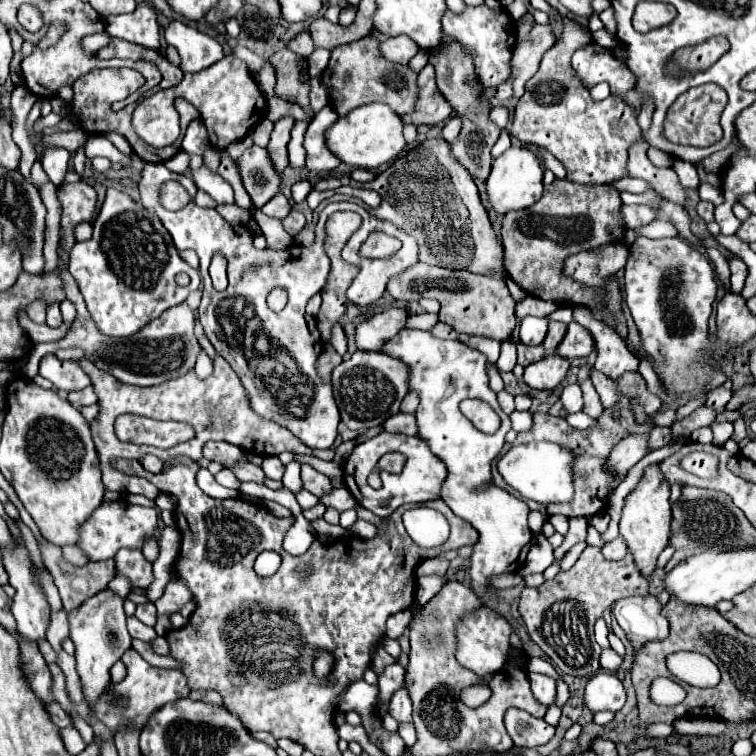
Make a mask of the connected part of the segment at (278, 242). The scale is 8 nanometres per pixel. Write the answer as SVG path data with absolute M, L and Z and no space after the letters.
M260 209L253 212L264 238L266 238L267 248L270 250L282 250L289 248L293 244L293 238L284 230L279 219L271 218L263 214Z

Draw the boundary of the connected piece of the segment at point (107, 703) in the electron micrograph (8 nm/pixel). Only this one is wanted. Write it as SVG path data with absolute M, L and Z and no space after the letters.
M126 650L122 656L122 662L126 664L126 670L128 670L126 678L120 684L112 684L110 692L104 694L102 700L98 700L90 708L92 716L100 718L104 724L114 724L114 730L126 728L126 726L142 728L154 710L178 698L186 698L190 694L188 680L182 672L154 668L136 650Z

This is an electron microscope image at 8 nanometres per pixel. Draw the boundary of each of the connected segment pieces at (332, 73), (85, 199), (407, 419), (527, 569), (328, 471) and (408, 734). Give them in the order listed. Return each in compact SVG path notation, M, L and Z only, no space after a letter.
M366 36L358 42L334 48L328 68L324 70L324 80L330 86L332 106L340 116L370 102L384 102L396 114L406 114L414 110L414 100L418 92L416 74L408 66L384 60L378 52L378 40L374 36Z
M80 178L78 182L59 186L58 200L62 202L60 226L64 232L64 248L70 252L70 248L74 246L74 226L84 220L92 222L96 214L96 190Z
M396 414L396 416L390 416L384 424L382 424L384 432L402 432L406 436L416 436L416 420L414 420L414 414Z
M536 534L532 538L532 548L528 552L526 564L520 570L520 574L528 576L534 572L544 572L552 562L554 562L554 548L550 546L550 542L546 540L544 534Z
M294 454L294 460L300 462L300 464L310 464L312 468L316 468L318 472L326 474L328 478L334 478L334 476L340 476L342 474L342 466L336 464L336 462L324 462L316 456L304 456L304 454Z
M402 724L402 726L400 726L400 730L398 730L398 734L402 736L402 740L406 742L406 746L408 746L408 748L416 744L416 730L414 730L414 726L412 726L412 724Z

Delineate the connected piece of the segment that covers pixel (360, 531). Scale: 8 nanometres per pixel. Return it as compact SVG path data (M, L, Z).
M356 520L356 524L350 528L350 532L358 538L374 538L376 536L376 526L364 520Z

